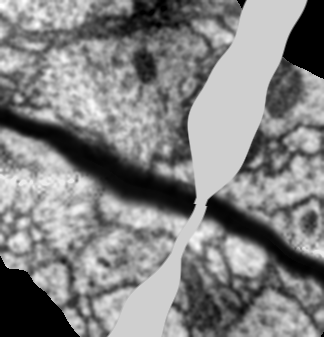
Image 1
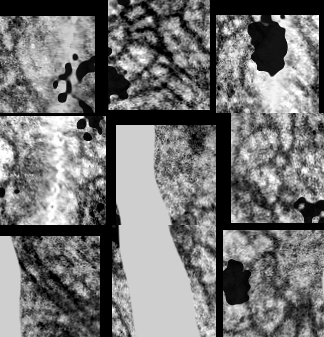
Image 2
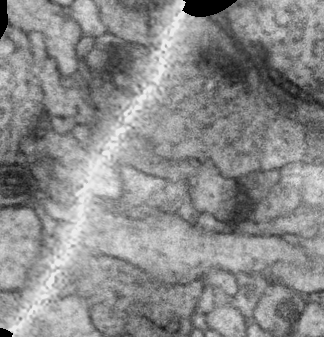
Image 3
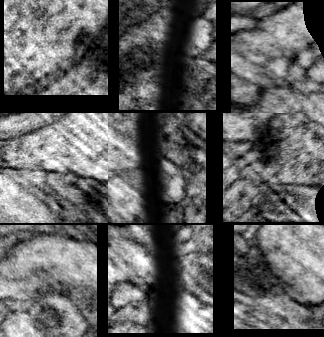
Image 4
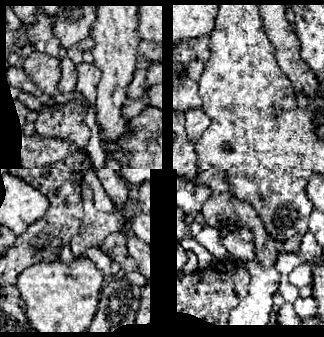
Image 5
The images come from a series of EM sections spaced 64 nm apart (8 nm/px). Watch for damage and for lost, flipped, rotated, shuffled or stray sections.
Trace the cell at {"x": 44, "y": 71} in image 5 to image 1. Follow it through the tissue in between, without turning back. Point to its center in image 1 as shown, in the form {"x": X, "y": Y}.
{"x": 0, "y": 198}

